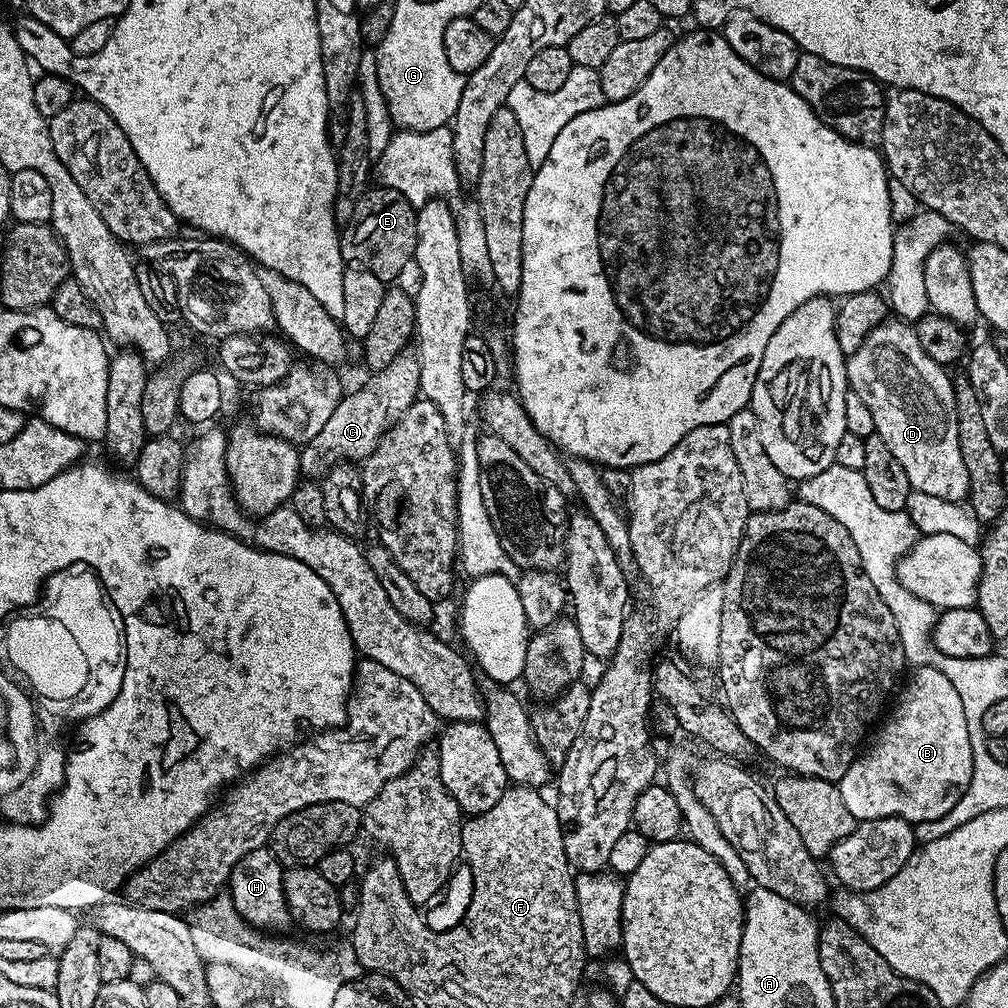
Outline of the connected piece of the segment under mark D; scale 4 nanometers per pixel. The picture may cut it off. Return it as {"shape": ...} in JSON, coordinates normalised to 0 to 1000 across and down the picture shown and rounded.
{"shape":[[[892,315],[878,316],[851,343],[849,349],[840,354],[841,383],[859,399],[859,407],[867,411],[868,432],[883,442],[883,450],[891,454],[899,474],[903,474],[905,487],[923,490],[936,496],[955,497],[960,491],[962,473],[950,440],[950,411],[947,409],[945,374],[939,373],[938,365],[927,359],[911,339],[911,331],[904,320]]]}

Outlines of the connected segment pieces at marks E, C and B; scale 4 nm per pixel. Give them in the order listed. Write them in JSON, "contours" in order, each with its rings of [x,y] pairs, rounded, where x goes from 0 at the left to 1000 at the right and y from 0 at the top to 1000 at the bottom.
{"contours":[[[[369,185],[351,204],[350,215],[339,226],[337,250],[342,259],[359,265],[380,280],[393,280],[401,265],[410,261],[413,240],[413,211],[395,188]]],[[[402,344],[377,369],[372,370],[354,389],[338,392],[331,411],[323,423],[312,431],[308,439],[298,444],[298,472],[319,474],[338,458],[360,458],[375,442],[382,429],[391,424],[418,392],[416,383],[417,355],[408,344]]],[[[910,662],[906,667],[909,668],[899,683],[900,690],[890,696],[885,711],[872,719],[873,727],[865,739],[860,739],[861,746],[854,745],[843,764],[839,764],[839,768],[831,775],[835,793],[851,815],[890,810],[902,813],[908,819],[931,813],[950,796],[952,789],[960,782],[964,752],[954,692],[950,692],[950,685],[946,685],[942,673],[938,673],[935,665]]]]}

